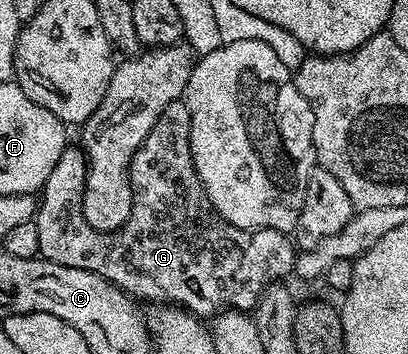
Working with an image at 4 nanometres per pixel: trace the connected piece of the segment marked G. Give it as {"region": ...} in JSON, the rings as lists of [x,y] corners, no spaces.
{"region":[[[179,99],[168,103],[168,107],[164,107],[160,119],[156,119],[152,131],[148,131],[148,139],[144,139],[144,143],[140,143],[140,147],[132,159],[129,170],[132,193],[131,214],[118,230],[112,233],[98,233],[89,226],[88,220],[82,214],[82,191],[85,189],[86,155],[82,152],[81,148],[78,147],[67,147],[65,151],[62,152],[60,160],[56,163],[56,167],[52,167],[52,175],[48,175],[48,179],[42,184],[40,196],[37,198],[34,211],[33,223],[36,227],[36,239],[40,239],[38,251],[42,260],[60,263],[64,267],[80,267],[84,271],[92,271],[96,275],[108,279],[113,285],[117,285],[119,289],[123,289],[135,299],[141,299],[141,297],[143,297],[144,300],[150,301],[149,303],[176,305],[179,309],[185,309],[187,313],[192,313],[199,319],[213,318],[215,315],[227,309],[236,309],[239,311],[253,310],[254,306],[258,304],[260,295],[269,285],[277,285],[283,279],[286,279],[282,277],[287,276],[289,278],[291,274],[293,274],[296,245],[287,234],[276,231],[275,229],[241,229],[225,221],[212,207],[212,203],[200,183],[200,175],[196,171],[194,160],[192,159],[192,147],[190,146],[190,112],[188,111],[185,100]]]}

